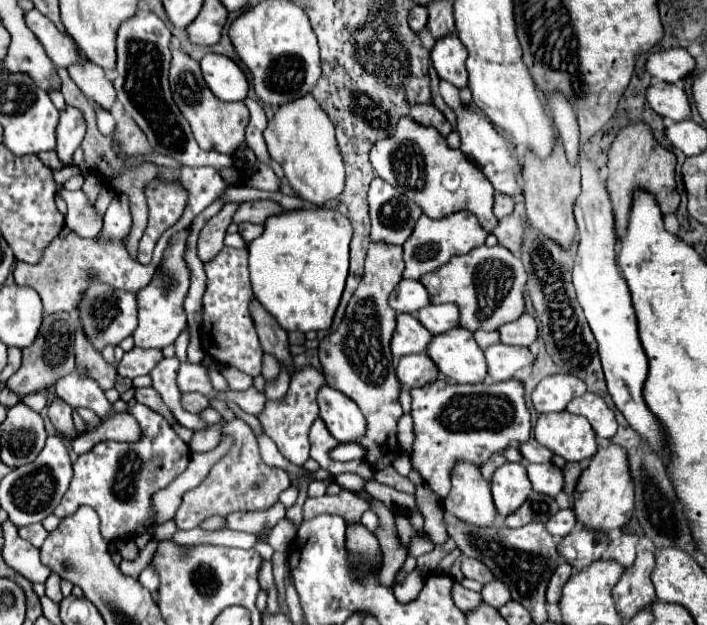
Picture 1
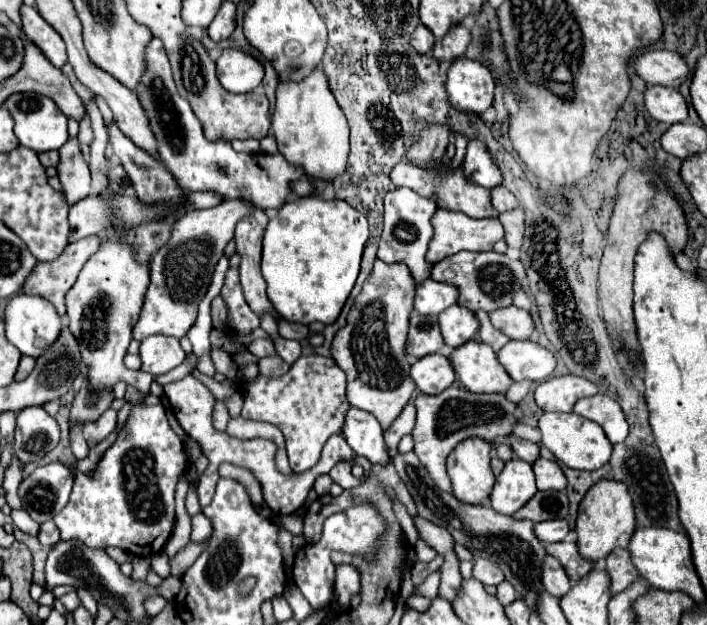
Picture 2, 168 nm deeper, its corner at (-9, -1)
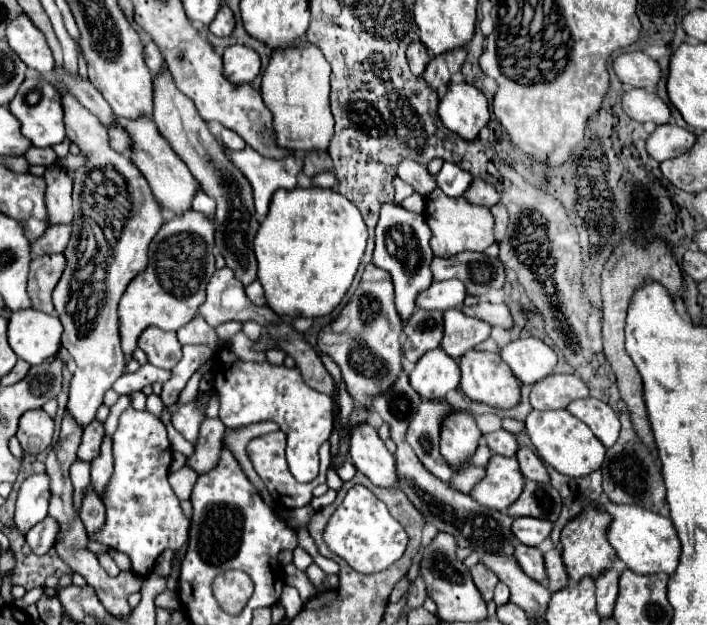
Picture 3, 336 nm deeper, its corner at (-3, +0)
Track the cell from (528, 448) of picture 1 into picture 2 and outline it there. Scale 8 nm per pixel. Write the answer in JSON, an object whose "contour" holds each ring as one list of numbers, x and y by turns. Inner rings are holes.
{"contour":[[510,435,510,445,512,445,512,451,516,453,516,457,528,461,528,463,534,463,536,459,540,459,540,445,536,443,530,443,530,441,524,441,520,437,514,437]]}

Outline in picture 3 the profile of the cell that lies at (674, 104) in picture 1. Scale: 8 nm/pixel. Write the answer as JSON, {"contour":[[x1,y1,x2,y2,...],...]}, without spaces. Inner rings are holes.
{"contour":[[638,88,626,90,622,94,622,108,636,122,668,124,672,120,670,108,654,92,648,90,638,90]]}

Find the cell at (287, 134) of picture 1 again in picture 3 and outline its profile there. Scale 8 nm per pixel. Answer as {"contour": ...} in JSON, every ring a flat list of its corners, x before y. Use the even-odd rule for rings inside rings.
{"contour":[[300,40,298,46,272,50,270,64,262,76,262,98,274,114,274,130,278,144,298,154,314,148,326,150,334,134,334,118,330,114,330,64,318,46]]}

